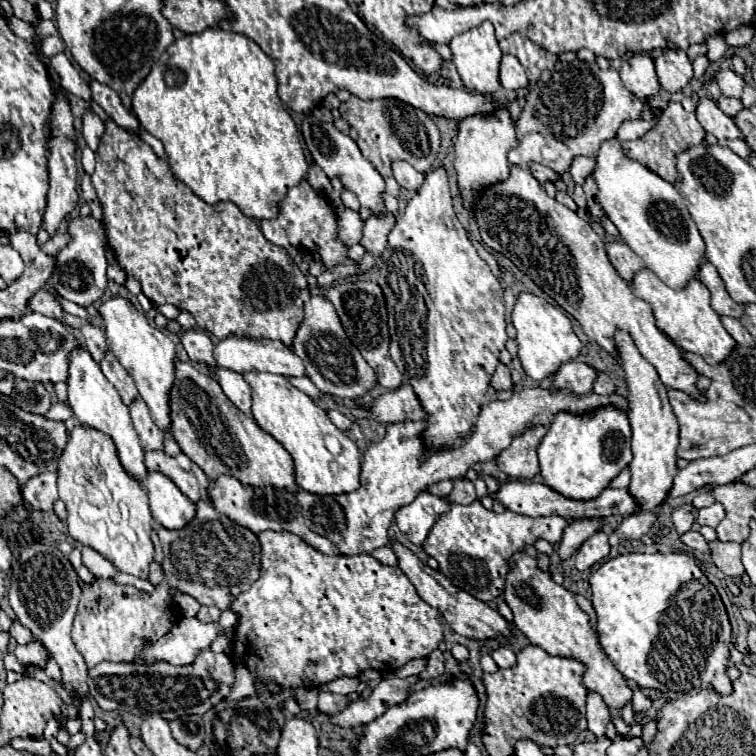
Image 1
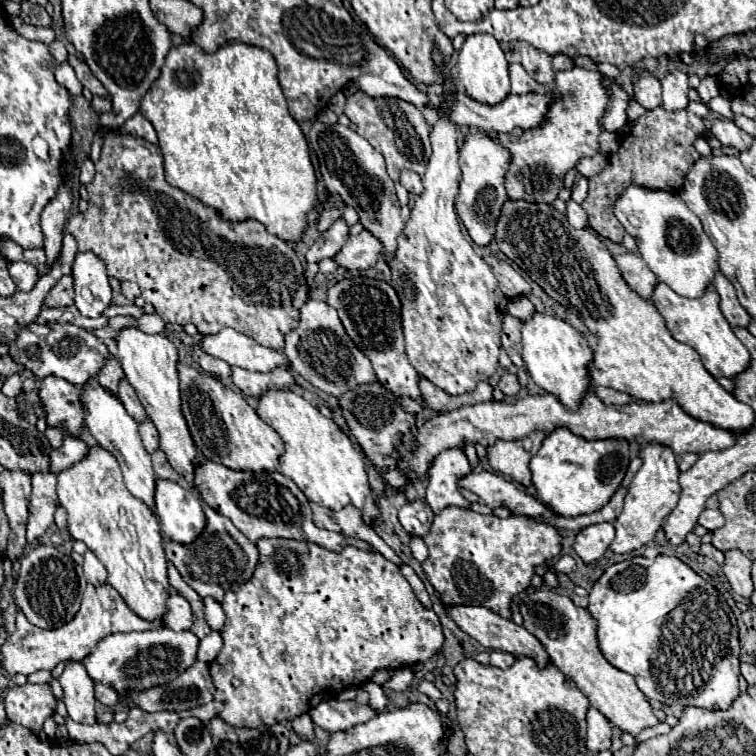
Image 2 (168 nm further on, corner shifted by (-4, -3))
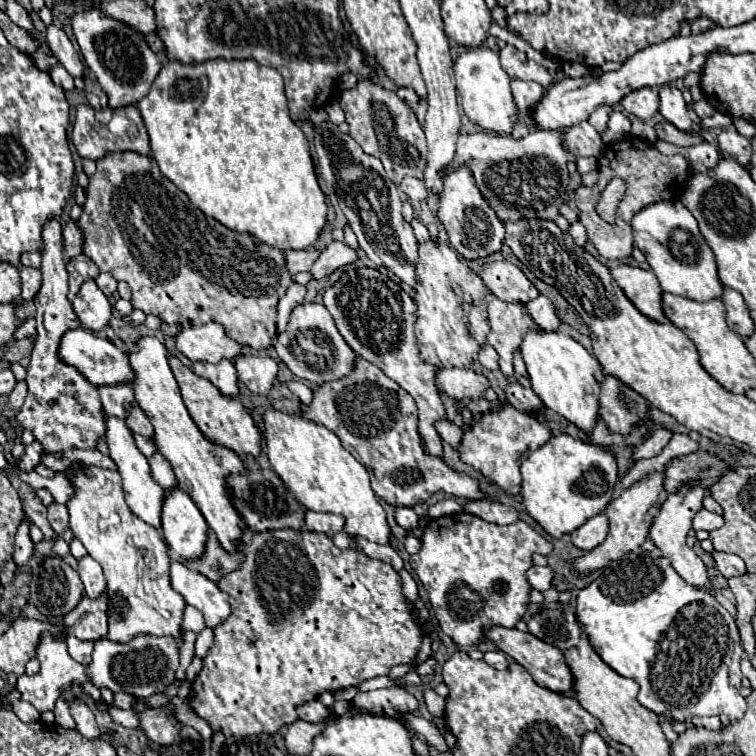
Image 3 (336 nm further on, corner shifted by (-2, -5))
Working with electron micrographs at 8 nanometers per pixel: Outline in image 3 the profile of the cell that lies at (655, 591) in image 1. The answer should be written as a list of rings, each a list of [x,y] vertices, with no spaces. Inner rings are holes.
[[[638,556],[604,568],[596,580],[578,592],[576,618],[584,624],[598,656],[620,676],[634,676],[640,686],[638,702],[658,716],[718,730],[722,724],[744,715],[747,703],[739,693],[743,674],[740,669],[742,657],[738,657],[740,634],[736,622],[710,592],[696,588],[678,576],[668,558]],[[682,692],[698,692],[698,698],[684,698]]]

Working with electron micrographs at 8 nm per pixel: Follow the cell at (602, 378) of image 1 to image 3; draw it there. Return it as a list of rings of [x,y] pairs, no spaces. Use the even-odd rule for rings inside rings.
[[[606,376],[600,390],[600,416],[608,428],[620,434],[628,434],[640,420],[646,418],[648,402],[626,384]]]

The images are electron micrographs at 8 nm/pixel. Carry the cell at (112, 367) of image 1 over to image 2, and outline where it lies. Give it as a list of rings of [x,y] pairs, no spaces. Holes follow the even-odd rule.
[[[126,378],[120,382],[118,398],[120,398],[120,402],[124,404],[126,412],[128,412],[128,414],[138,422],[138,424],[146,420],[146,412],[144,412],[144,408],[142,408],[142,404],[140,404],[140,400],[138,400],[138,396],[136,396],[134,388],[128,384],[128,380],[126,380]]]

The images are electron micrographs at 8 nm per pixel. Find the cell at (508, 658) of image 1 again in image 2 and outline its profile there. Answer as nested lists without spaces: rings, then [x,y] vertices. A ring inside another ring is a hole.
[[[500,650],[490,652],[490,664],[496,668],[510,668],[514,662],[516,662],[516,658],[508,652],[500,652]]]

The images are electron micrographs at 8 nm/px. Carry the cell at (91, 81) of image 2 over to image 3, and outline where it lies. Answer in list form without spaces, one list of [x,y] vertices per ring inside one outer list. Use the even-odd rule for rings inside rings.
[[[48,26],[48,30],[46,30],[46,42],[48,42],[48,46],[52,48],[54,56],[60,60],[60,64],[68,70],[70,76],[74,76],[74,78],[84,78],[86,68],[84,68],[82,60],[78,58],[78,52],[74,50],[72,42],[68,40],[68,36],[66,36],[60,28]]]

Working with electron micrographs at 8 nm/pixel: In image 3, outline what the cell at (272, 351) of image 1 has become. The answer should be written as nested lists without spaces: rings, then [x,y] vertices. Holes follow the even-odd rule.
[[[216,322],[182,328],[176,336],[176,348],[192,362],[220,362],[224,358],[234,362],[242,354],[242,346],[226,334],[222,324]]]

